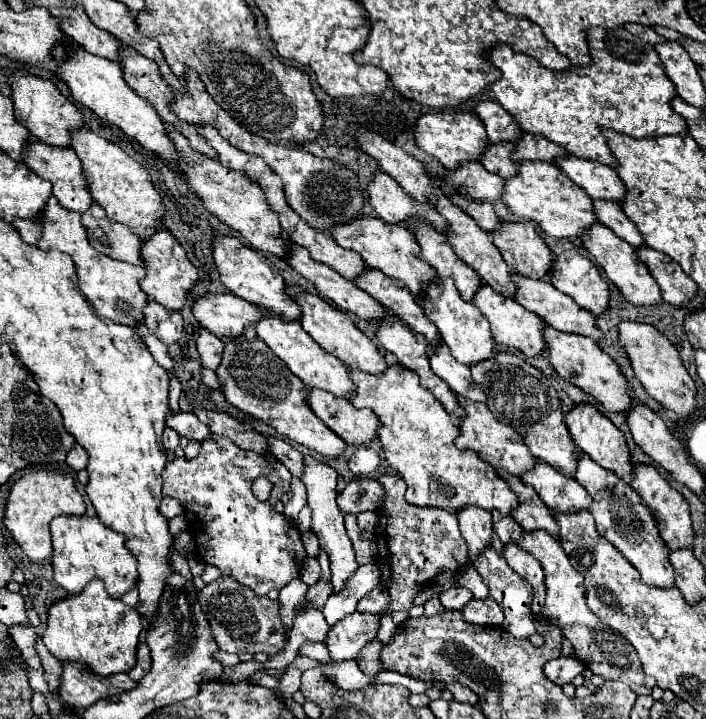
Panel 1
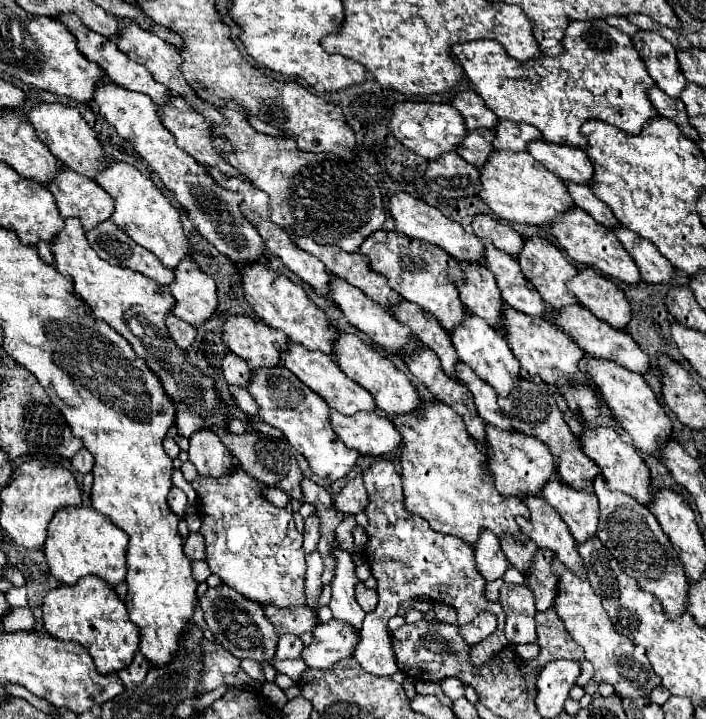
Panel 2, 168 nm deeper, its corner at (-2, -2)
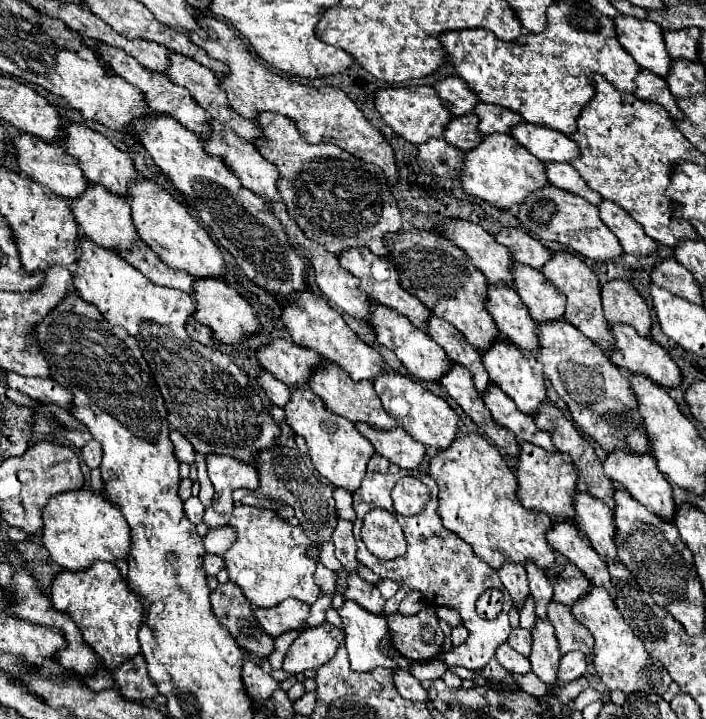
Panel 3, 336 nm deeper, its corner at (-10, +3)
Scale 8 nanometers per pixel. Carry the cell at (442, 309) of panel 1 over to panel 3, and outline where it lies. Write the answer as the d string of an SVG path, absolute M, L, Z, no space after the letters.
M507 338L495 340L495 344L483 352L483 364L489 372L489 378L495 386L499 386L523 414L535 416L539 406L547 400L547 390L545 390L545 376L543 376L543 366L537 362L533 352L525 352L511 344Z

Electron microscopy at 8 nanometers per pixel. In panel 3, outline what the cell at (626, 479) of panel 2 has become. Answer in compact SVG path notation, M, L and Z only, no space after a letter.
M613 452L613 454L607 456L605 474L611 480L619 482L649 512L653 512L655 516L659 516L663 520L673 520L677 506L675 506L675 500L673 500L673 494L671 494L671 484L657 470L657 464L655 464L653 456L627 456L627 452Z

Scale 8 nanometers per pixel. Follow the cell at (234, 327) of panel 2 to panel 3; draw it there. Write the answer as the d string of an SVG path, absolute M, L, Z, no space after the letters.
M283 338L273 340L273 344L269 346L261 346L257 358L269 374L273 374L279 382L287 384L289 388L307 384L313 368L323 362L323 358L313 350L291 344Z

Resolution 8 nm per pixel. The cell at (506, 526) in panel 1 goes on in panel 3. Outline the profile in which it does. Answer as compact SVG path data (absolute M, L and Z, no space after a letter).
M535 564L525 566L527 570L527 578L529 578L529 588L531 588L531 596L535 600L535 614L541 620L547 620L547 604L553 598L553 588L545 576L545 572L539 572L539 568L535 568Z

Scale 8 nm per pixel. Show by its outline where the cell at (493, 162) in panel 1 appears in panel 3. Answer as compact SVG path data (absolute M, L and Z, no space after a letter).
M465 114L465 116L453 116L449 120L449 124L445 126L443 138L453 144L459 150L471 150L475 148L475 144L479 144L479 140L483 138L479 134L479 130L475 128L477 120L473 114Z

